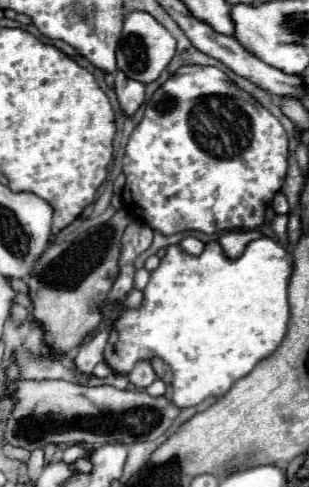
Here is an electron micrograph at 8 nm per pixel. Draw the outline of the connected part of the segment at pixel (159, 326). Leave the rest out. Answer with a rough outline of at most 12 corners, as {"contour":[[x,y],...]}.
{"contour":[[168,245],[104,361],[172,367],[174,405],[222,397],[288,329],[292,259]]}

